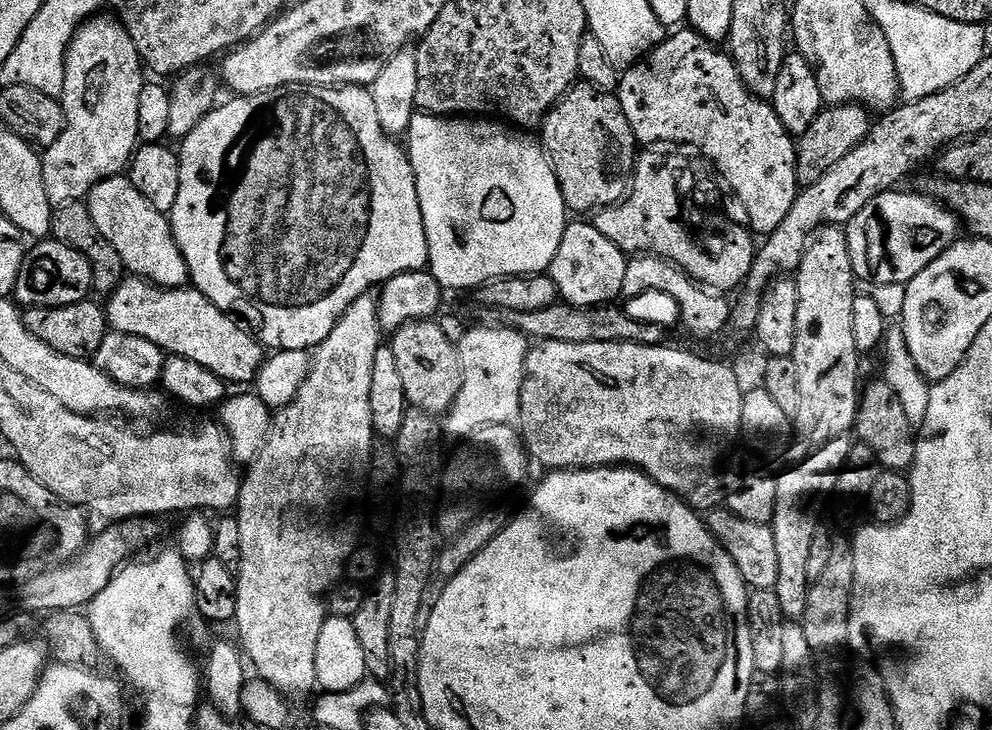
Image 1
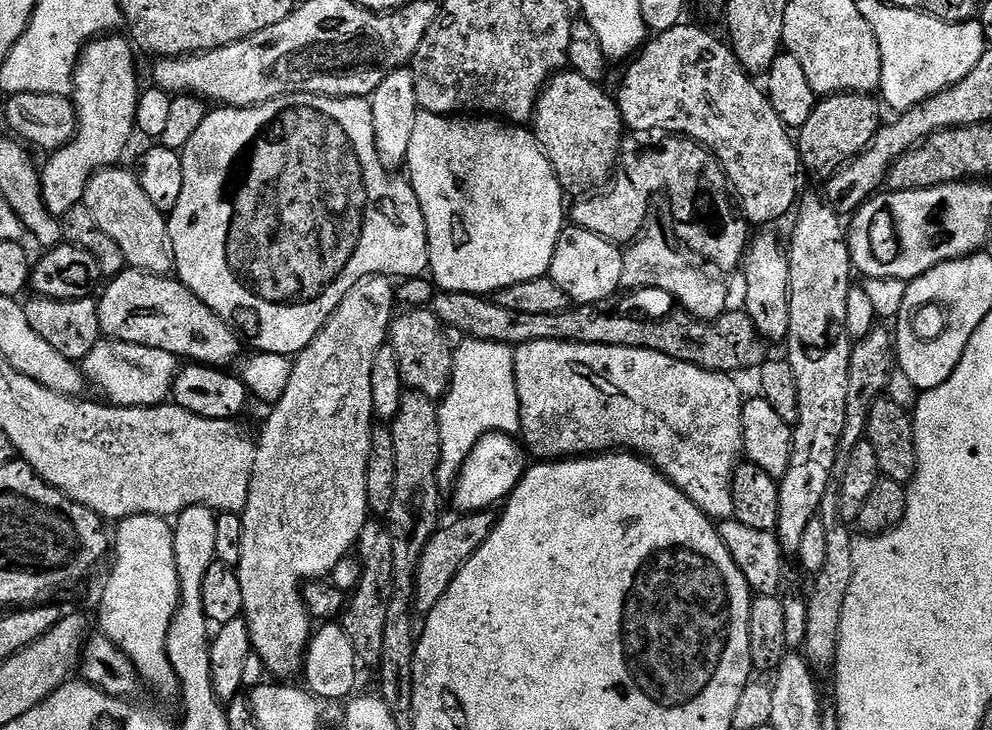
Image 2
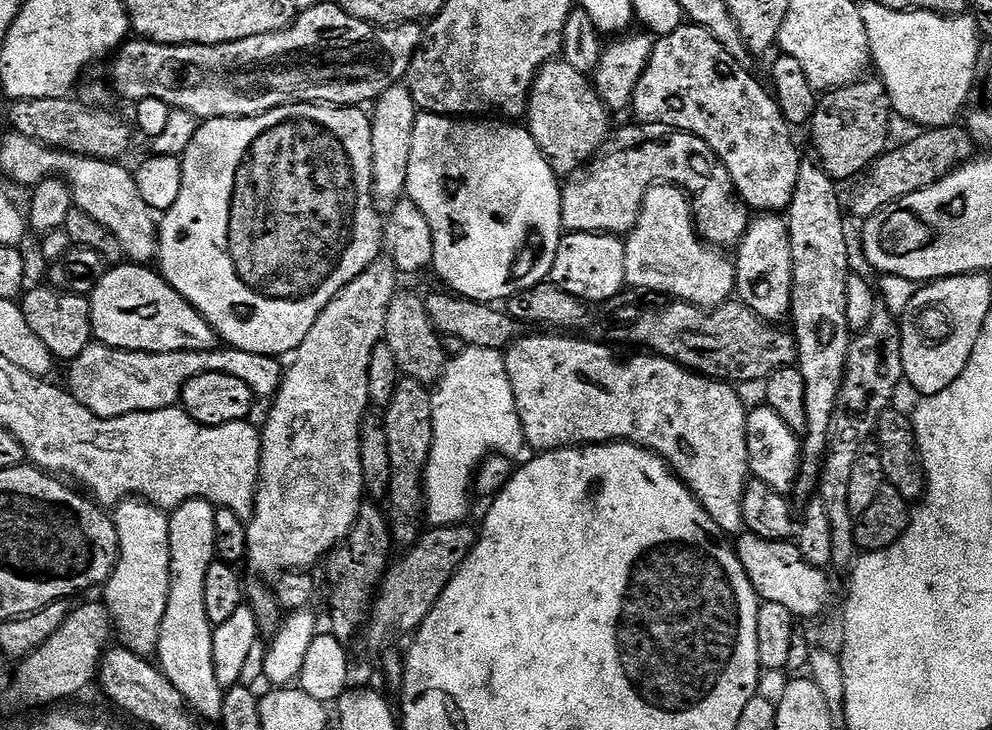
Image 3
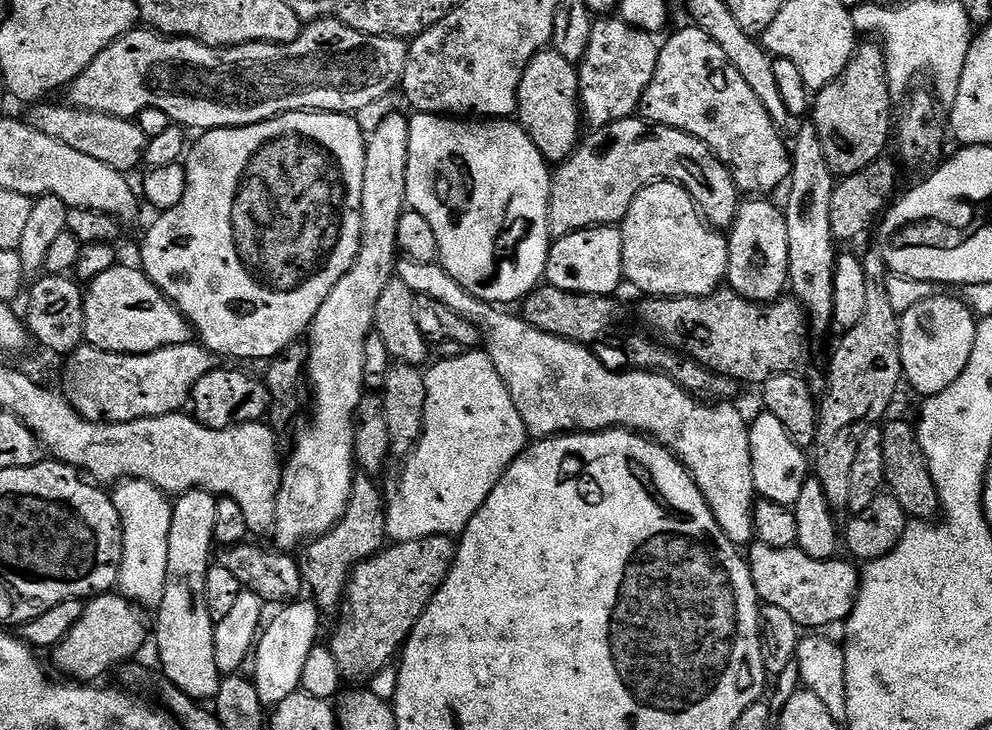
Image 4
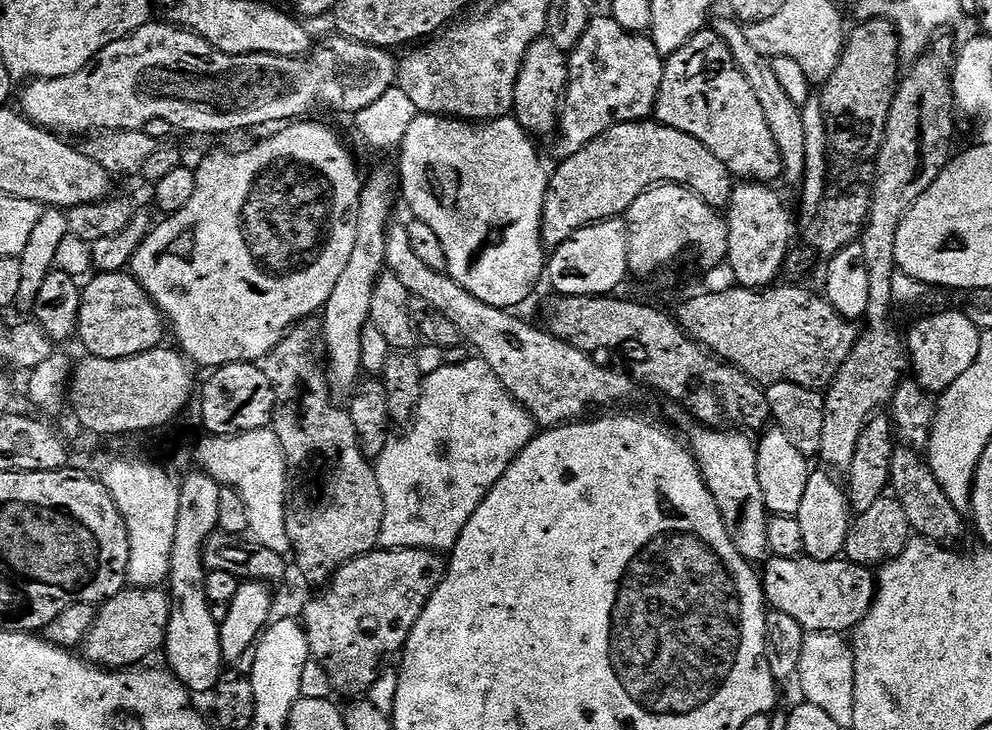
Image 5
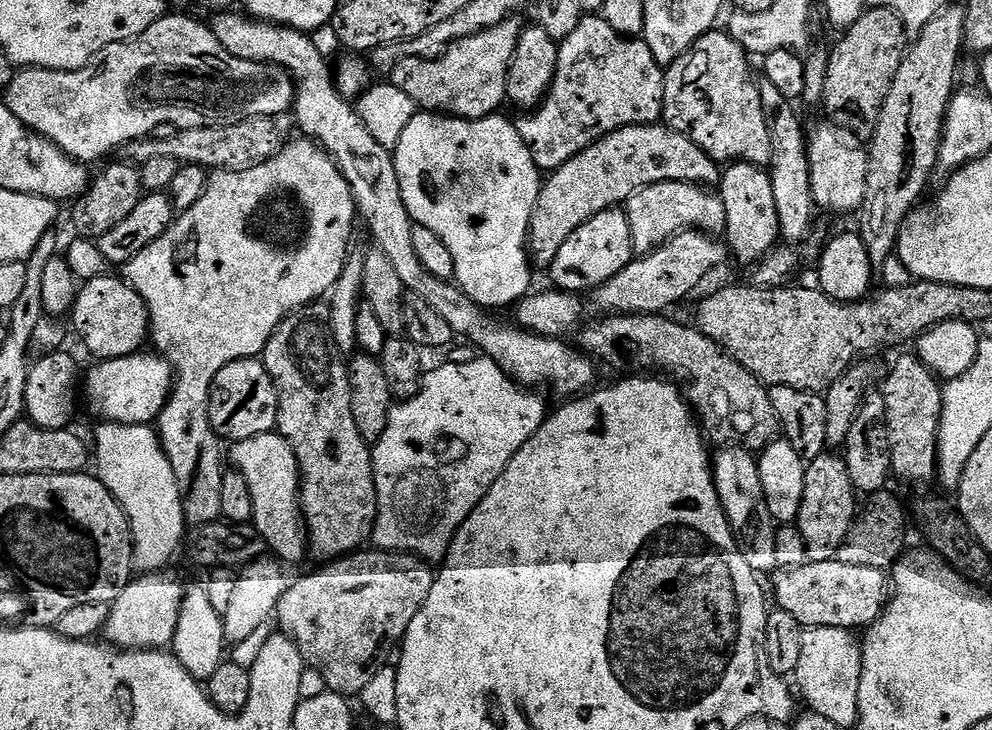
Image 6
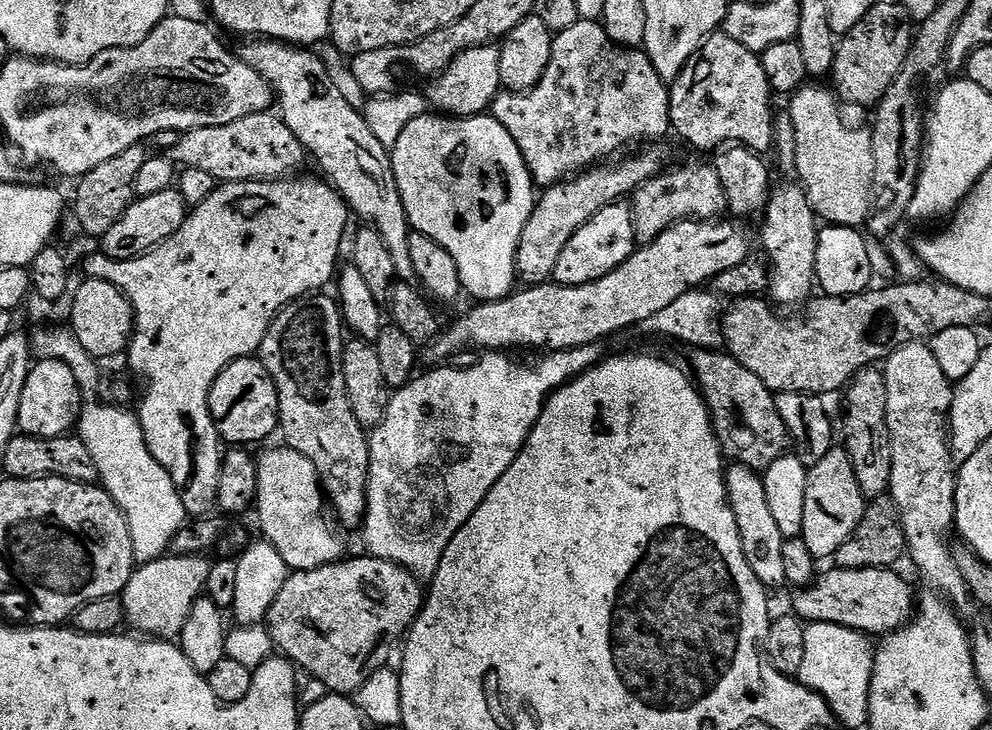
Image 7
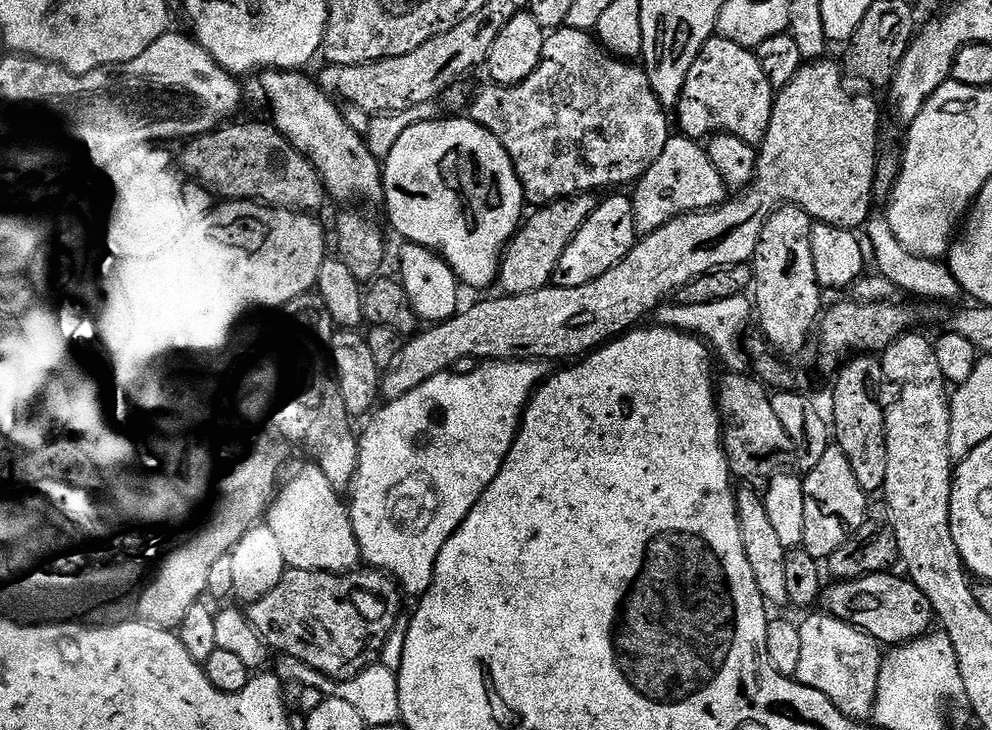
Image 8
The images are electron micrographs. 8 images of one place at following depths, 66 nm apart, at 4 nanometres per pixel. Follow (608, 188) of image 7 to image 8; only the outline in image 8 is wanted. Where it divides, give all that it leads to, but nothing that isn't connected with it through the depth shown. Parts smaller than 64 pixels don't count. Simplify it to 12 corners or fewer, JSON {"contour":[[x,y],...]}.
{"contour":[[595,195],[537,207],[504,249],[499,291],[549,287]]}

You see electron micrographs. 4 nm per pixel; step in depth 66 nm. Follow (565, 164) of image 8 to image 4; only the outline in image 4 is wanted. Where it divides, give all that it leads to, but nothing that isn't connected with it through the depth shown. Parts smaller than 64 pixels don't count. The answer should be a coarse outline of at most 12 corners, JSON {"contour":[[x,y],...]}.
{"contour":[[619,18],[593,23],[580,106],[593,129],[635,117],[661,45]]}

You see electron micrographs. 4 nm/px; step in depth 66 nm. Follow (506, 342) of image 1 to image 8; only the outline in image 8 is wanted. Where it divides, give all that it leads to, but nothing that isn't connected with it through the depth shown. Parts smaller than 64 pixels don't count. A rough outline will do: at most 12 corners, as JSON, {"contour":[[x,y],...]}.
{"contour":[[490,360],[358,440],[365,565],[427,594],[549,365]]}

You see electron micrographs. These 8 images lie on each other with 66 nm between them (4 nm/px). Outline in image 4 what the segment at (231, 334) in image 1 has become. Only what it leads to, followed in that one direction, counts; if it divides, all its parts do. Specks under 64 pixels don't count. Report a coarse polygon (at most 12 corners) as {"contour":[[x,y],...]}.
{"contour":[[139,267],[84,294],[84,338],[122,355],[189,343],[188,319]]}

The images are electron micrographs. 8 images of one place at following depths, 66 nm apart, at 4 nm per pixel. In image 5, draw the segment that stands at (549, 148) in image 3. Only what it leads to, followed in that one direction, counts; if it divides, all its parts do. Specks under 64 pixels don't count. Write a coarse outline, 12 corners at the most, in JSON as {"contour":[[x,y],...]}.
{"contour":[[541,38],[526,50],[511,115],[551,137],[568,58]]}

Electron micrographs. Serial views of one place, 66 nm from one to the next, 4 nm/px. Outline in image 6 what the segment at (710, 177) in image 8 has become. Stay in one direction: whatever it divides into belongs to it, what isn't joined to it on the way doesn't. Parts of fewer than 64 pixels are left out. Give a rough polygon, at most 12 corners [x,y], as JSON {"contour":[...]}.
{"contour":[[667,180],[626,205],[632,251],[661,248],[679,232],[720,234],[715,191]]}

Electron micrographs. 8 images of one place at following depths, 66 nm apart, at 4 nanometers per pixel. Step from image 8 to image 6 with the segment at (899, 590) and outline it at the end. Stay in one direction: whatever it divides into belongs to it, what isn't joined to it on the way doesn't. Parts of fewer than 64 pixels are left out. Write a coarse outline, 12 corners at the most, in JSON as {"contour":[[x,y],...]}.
{"contour":[[809,560],[771,577],[801,628],[864,630],[884,611],[883,568]]}

